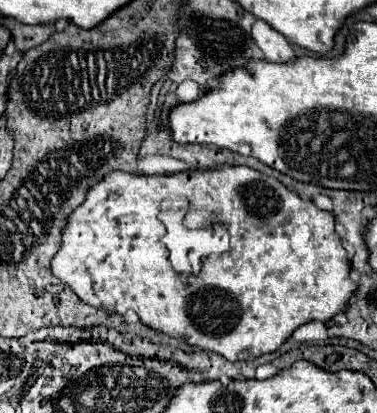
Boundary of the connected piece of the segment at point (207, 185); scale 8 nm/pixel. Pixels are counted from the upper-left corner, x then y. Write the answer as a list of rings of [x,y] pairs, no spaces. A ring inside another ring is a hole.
[[[222,166],[220,170],[192,170],[166,176],[108,174],[90,188],[84,204],[72,212],[62,234],[62,248],[52,258],[52,274],[66,282],[84,302],[88,278],[104,310],[116,314],[134,310],[146,326],[216,352],[230,362],[254,360],[260,354],[278,350],[306,322],[332,320],[338,312],[344,312],[358,288],[348,276],[350,262],[334,230],[334,214],[320,210],[312,200],[300,198],[276,178],[248,166]],[[166,208],[192,208],[192,214],[186,216],[190,228],[206,226],[206,218],[216,214],[216,222],[228,226],[232,248],[222,256],[206,256],[200,260],[202,268],[192,268],[190,264],[190,270],[178,270],[162,244],[166,230],[158,220],[158,212]]]

